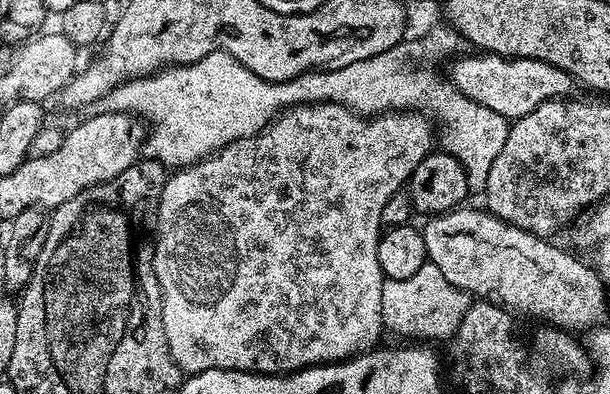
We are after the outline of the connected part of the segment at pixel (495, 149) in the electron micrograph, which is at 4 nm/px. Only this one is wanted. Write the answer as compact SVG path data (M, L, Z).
M441 25L426 32L421 39L411 39L386 53L366 57L366 61L354 61L354 65L346 65L333 71L307 71L285 83L266 81L250 73L250 69L230 57L230 53L215 51L202 57L202 61L168 65L143 79L130 79L121 87L115 87L109 95L105 95L98 107L101 112L123 111L139 117L145 124L153 123L156 128L147 132L142 151L149 160L160 162L167 169L192 167L195 163L201 163L226 145L257 135L277 115L287 111L289 107L299 107L302 103L341 103L343 107L349 107L356 114L365 117L383 115L386 111L418 111L438 124L439 146L464 166L469 188L476 193L483 192L486 177L490 177L490 165L494 165L494 157L498 157L502 145L506 145L509 120L494 113L494 109L486 109L486 105L478 105L478 101L462 94L453 85L451 78L444 76L443 79L434 68L428 67L431 63L442 62L443 59L451 60L461 50L459 47L462 47L462 40L454 28Z

